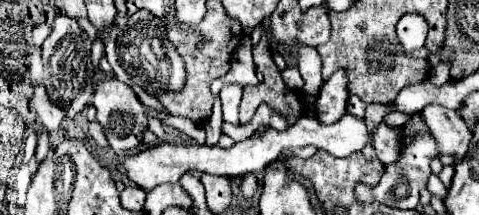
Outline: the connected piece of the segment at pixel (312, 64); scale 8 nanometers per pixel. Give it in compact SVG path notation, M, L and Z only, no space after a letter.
M299 44L295 48L295 52L297 52L299 72L305 78L305 92L309 92L313 98L317 98L317 92L324 83L321 76L321 57L315 48L307 48L307 44Z

